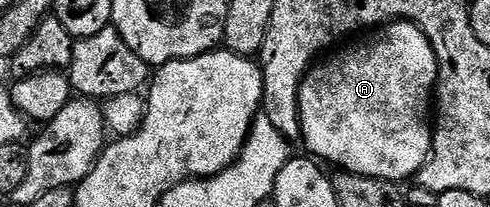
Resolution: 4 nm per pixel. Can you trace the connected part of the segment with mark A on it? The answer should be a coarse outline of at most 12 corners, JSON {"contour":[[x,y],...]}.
{"contour":[[418,25],[300,83],[317,161],[411,181],[432,154],[440,64]]}

